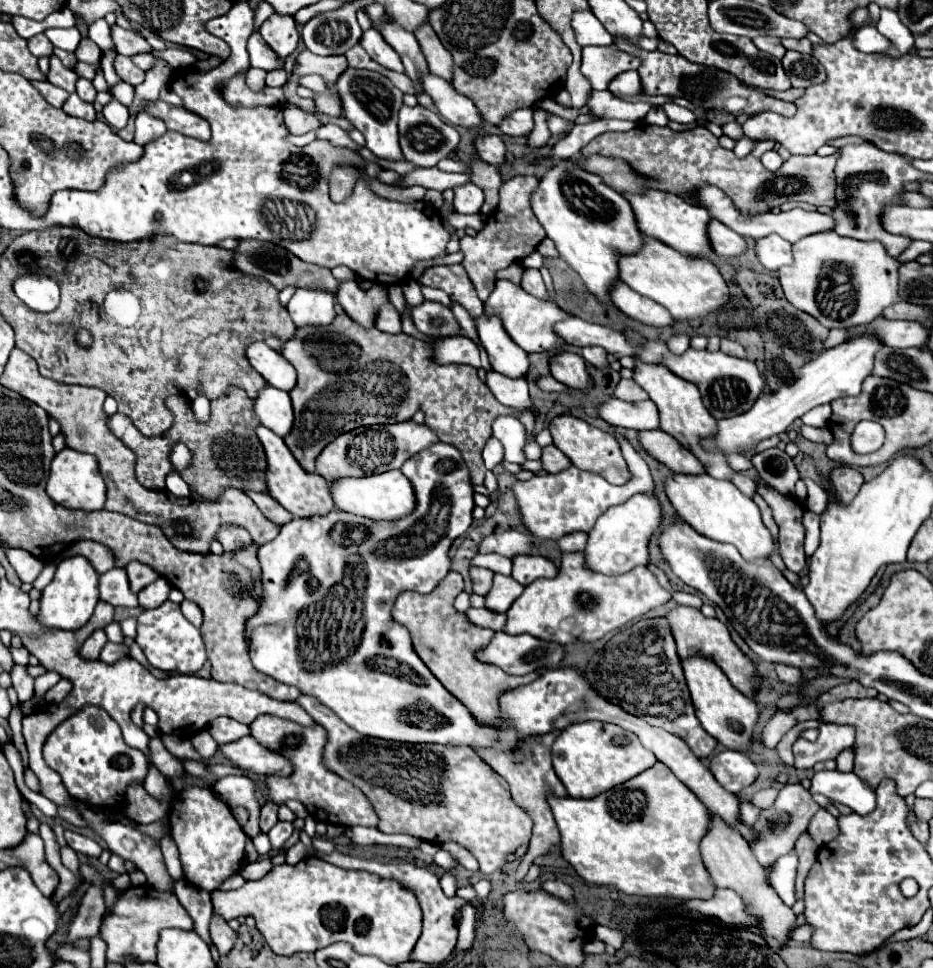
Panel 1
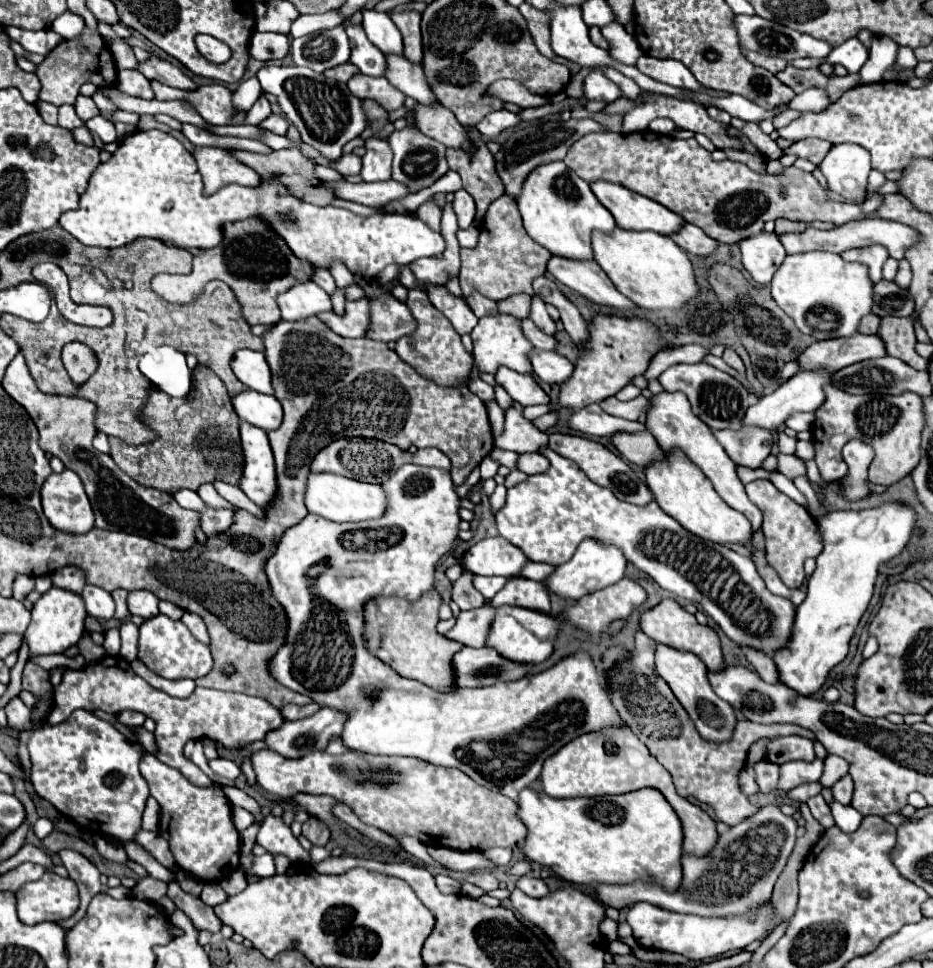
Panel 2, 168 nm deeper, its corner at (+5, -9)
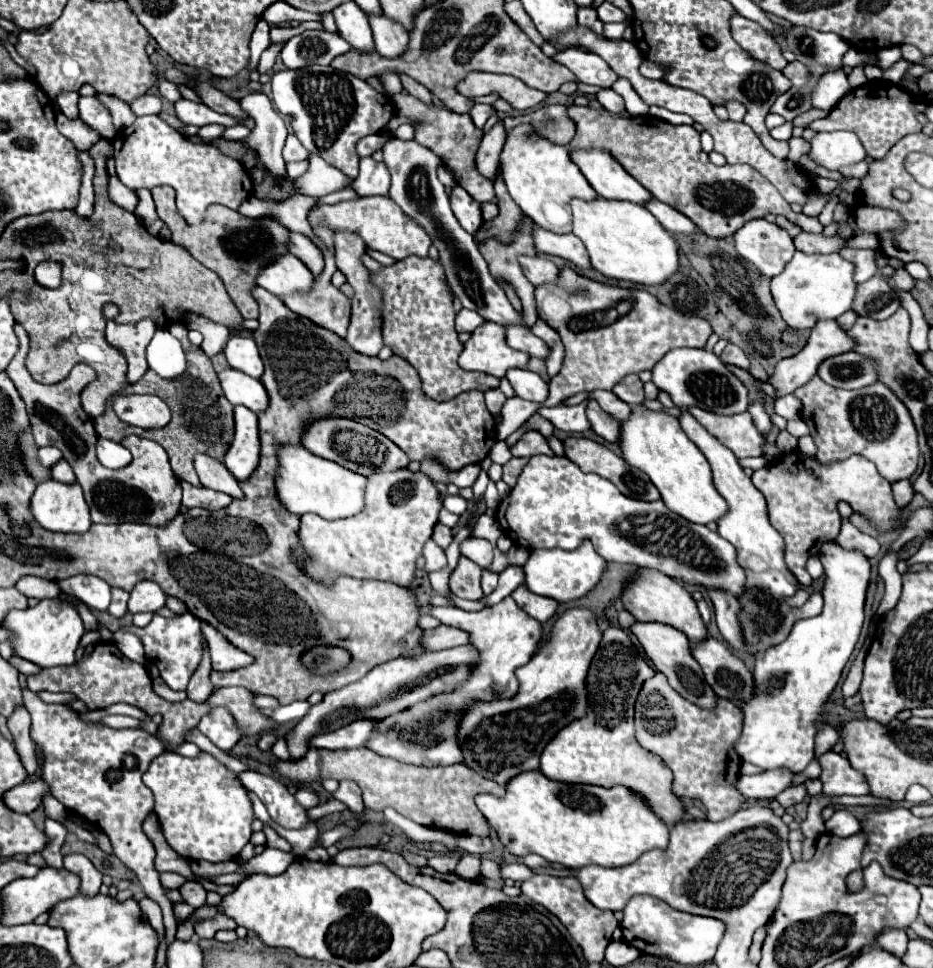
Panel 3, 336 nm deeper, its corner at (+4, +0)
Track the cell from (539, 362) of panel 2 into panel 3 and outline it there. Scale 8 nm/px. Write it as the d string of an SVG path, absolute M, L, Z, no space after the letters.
M505 326L505 338L507 344L515 350L527 352L529 356L537 356L537 358L547 356L547 346L539 342L539 338L533 336L531 330L525 326Z

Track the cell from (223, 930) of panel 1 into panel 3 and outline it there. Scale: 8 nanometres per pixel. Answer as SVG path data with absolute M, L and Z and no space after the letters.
M187 880L181 888L179 888L179 892L181 892L181 896L185 898L185 902L189 904L189 906L193 906L193 908L201 908L203 904L205 904L205 888L203 888L203 884L199 884L199 882L193 882L193 880Z

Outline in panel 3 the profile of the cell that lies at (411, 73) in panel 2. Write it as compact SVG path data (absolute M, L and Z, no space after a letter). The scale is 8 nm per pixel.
M367 14L373 38L375 38L375 50L385 58L395 58L407 50L409 32L399 26L399 22L391 22L385 14Z

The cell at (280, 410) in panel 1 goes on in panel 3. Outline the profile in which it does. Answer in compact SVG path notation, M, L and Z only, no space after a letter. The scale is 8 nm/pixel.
M225 368L219 374L219 382L223 388L225 398L237 406L247 406L253 412L263 412L269 406L269 396L263 384L257 378L251 378L235 368Z

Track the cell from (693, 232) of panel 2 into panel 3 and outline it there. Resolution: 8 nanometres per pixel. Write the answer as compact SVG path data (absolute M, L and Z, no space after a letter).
M651 198L649 202L643 204L657 220L659 224L671 232L671 234L691 234L691 232L697 232L697 226L687 218L683 216L681 212L677 212L675 208L659 202L657 198Z

